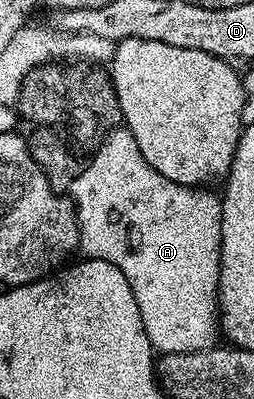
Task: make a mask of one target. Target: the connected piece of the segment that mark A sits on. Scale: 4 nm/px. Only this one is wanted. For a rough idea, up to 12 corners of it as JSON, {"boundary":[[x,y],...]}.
{"boundary":[[114,128],[68,191],[159,355],[220,338],[222,199]]}

